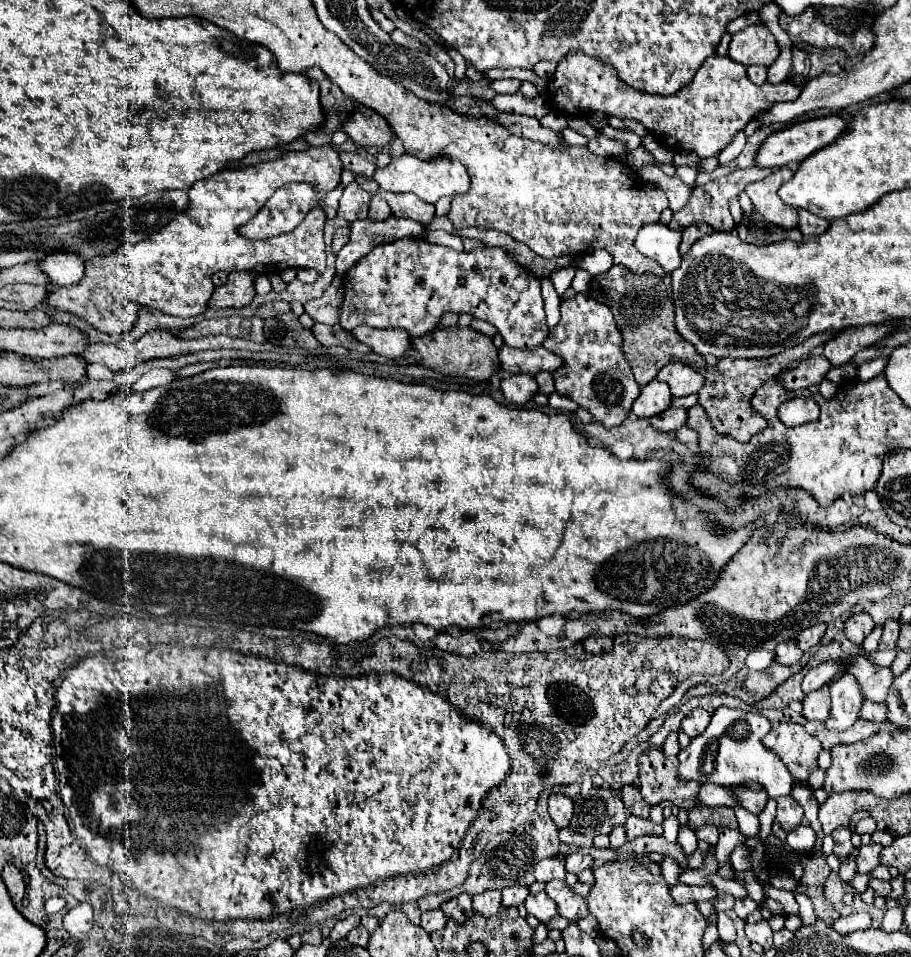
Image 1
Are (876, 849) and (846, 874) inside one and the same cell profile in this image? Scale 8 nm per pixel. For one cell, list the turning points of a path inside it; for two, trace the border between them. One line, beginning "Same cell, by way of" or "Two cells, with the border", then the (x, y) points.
Two cells, with the border (858, 849), (858, 856), (856, 861), (858, 873)

